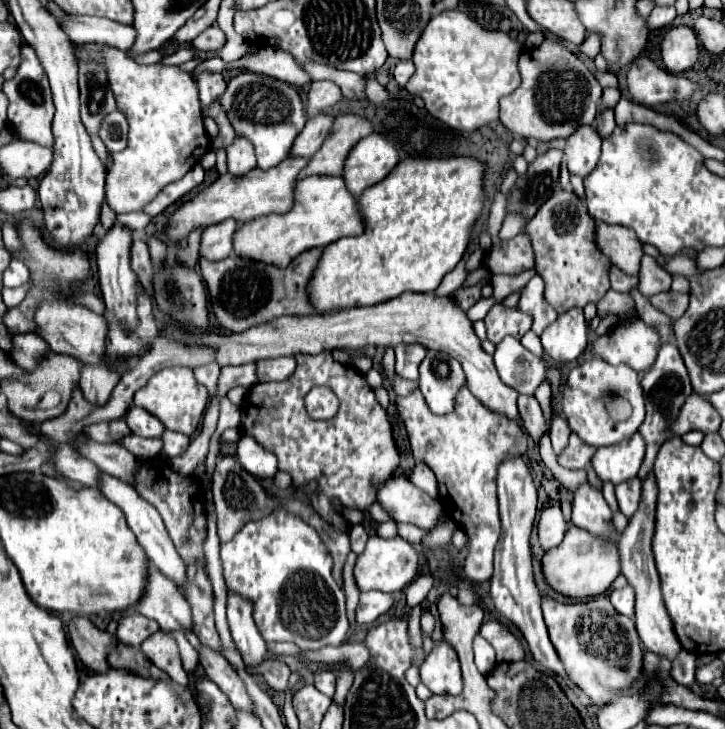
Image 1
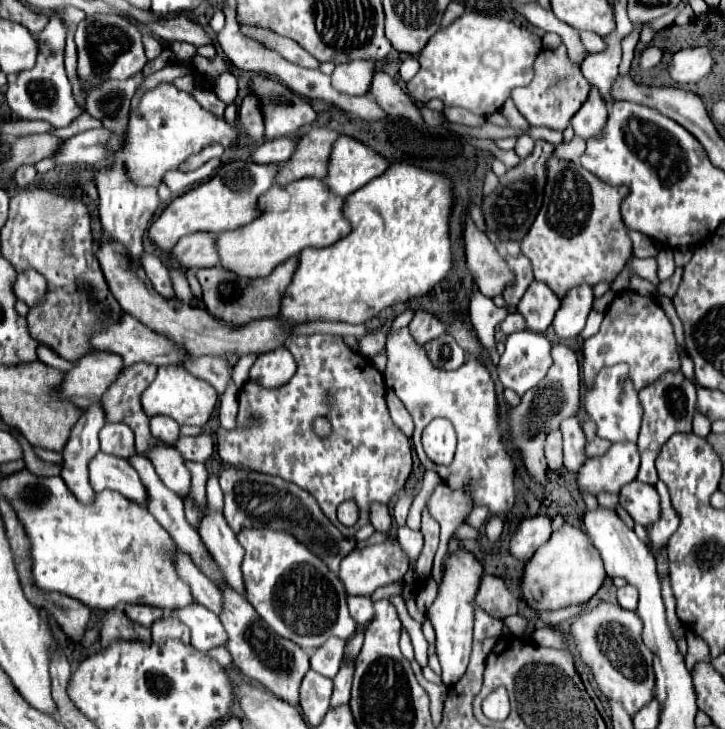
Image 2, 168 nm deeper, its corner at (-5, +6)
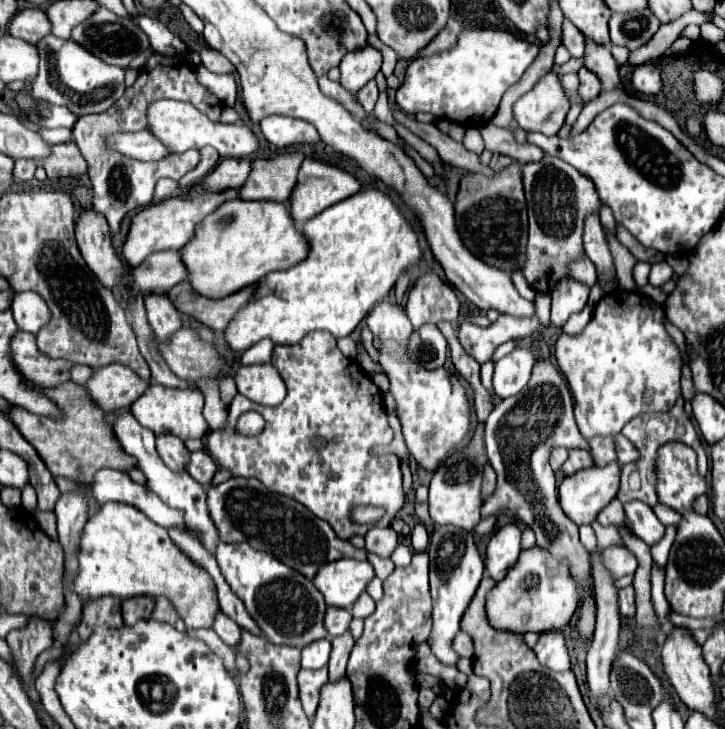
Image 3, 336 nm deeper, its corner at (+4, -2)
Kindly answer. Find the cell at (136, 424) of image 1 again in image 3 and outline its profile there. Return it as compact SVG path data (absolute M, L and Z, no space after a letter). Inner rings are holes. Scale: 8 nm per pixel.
M171 434L157 436L157 452L165 466L169 466L173 472L181 472L185 470L185 464L189 464L189 450L177 436Z

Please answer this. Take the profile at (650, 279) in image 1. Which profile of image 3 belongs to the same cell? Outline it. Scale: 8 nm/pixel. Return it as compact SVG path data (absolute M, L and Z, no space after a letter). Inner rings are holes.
M663 260L663 262L655 262L651 266L651 274L649 274L649 284L651 286L663 286L665 282L669 282L673 278L673 268Z

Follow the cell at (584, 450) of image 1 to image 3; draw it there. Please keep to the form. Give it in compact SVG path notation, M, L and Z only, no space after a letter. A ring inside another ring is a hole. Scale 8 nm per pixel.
M593 438L589 440L591 452L595 456L595 464L597 466L605 466L611 462L617 462L617 454L615 454L615 440L613 438Z

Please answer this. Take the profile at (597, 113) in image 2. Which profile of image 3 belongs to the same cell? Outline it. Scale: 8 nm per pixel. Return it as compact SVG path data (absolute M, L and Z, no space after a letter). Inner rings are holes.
M585 66L577 72L581 86L579 86L579 96L583 98L583 104L591 102L593 98L599 96L601 92L601 80L597 80L597 76L593 76L593 72L589 72Z

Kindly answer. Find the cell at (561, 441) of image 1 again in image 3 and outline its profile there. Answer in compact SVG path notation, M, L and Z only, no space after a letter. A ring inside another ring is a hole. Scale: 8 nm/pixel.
M575 448L575 450L569 452L569 460L563 464L563 472L565 472L565 474L575 474L575 472L579 472L581 468L589 468L589 466L593 466L591 456L589 456L585 450Z

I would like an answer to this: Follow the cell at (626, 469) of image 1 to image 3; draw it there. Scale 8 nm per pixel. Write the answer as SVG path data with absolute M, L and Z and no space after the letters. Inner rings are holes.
M609 464L609 466L591 466L587 470L581 470L573 476L565 476L563 482L559 484L559 504L563 508L563 512L577 524L591 524L597 514L617 496L619 490L619 476L621 476L621 468L619 464Z

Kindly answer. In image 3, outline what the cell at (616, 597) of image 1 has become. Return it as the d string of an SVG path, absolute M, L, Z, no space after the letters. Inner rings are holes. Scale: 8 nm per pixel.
M627 586L627 588L619 590L619 610L621 610L623 618L631 620L635 616L635 592L633 592L633 586Z

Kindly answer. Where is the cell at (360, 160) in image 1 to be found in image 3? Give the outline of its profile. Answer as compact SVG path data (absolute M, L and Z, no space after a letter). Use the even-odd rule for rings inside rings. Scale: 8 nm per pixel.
M305 158L301 162L299 174L297 174L297 184L293 188L295 192L289 198L291 220L295 222L295 226L301 226L303 222L311 220L319 212L323 212L325 208L329 208L329 206L333 206L333 204L337 204L337 202L353 196L355 192L359 192L359 188L361 188L359 182L351 174L347 174L347 172L343 172L343 170L331 166L331 164L325 164L325 162L313 160L313 158Z

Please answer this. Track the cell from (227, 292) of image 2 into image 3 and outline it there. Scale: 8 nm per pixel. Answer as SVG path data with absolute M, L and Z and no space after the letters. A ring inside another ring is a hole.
M181 282L167 292L167 298L173 302L173 306L181 314L191 316L199 324L217 332L217 330L227 328L231 318L251 298L251 294L253 294L251 288L243 288L231 296L213 300L213 298L205 298L205 296L199 296L197 292L193 292L189 282Z

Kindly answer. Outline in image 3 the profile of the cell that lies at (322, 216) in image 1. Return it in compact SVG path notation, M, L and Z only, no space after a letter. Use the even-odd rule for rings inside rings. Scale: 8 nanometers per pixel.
M229 200L197 224L193 240L181 248L181 260L189 268L189 284L201 296L221 298L249 284L257 284L269 272L289 270L307 256L305 238L293 226L289 208L269 200Z

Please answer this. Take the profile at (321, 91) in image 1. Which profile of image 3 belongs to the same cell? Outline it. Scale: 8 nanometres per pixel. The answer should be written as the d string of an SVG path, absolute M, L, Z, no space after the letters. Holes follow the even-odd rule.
M373 46L347 52L347 56L339 64L341 86L349 92L359 92L381 70L381 62L383 62L383 56Z

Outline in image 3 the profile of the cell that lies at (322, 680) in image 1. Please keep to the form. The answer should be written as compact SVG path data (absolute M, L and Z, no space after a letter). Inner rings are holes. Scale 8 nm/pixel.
M315 640L313 644L307 644L301 654L301 666L309 670L317 670L327 666L331 654L331 642L329 640Z

